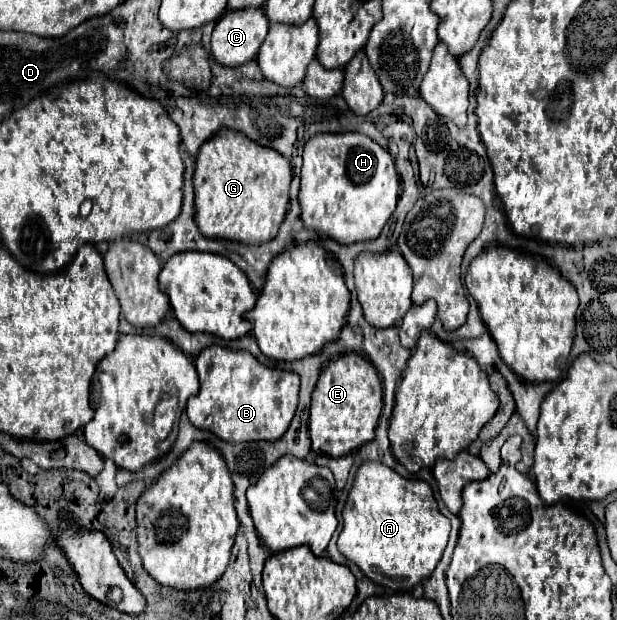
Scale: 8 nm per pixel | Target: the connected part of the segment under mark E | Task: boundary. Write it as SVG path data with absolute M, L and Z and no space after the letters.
M346 353L330 361L312 391L308 433L312 451L328 457L344 457L374 439L374 429L382 413L384 389L376 367L358 353Z

